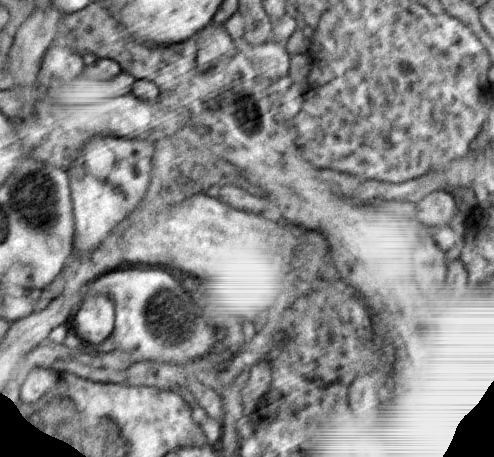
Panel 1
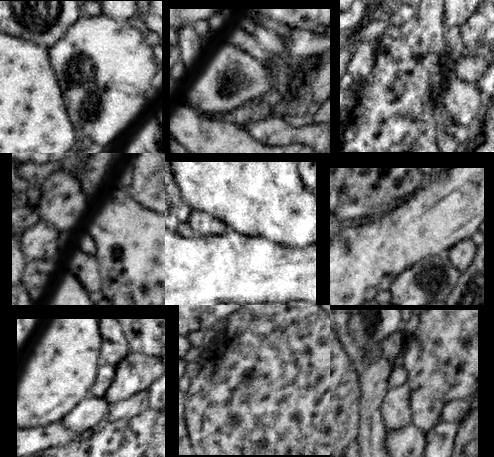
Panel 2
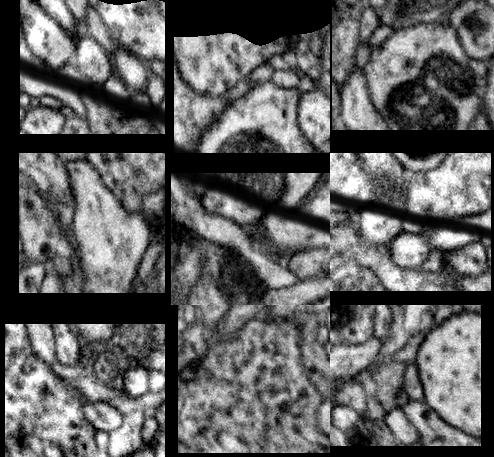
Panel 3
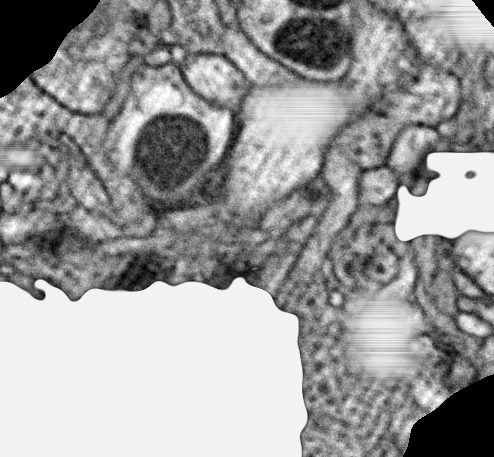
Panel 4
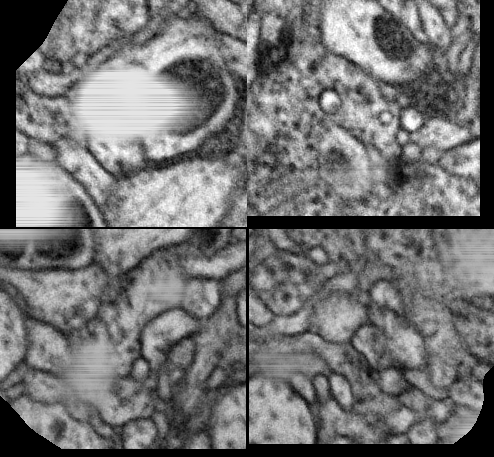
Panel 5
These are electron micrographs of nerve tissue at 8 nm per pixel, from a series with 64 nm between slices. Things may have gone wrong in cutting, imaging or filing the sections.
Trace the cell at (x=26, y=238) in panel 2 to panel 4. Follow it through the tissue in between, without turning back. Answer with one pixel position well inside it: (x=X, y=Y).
(x=431, y=96)

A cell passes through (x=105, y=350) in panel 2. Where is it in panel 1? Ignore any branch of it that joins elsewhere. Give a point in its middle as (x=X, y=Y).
(x=213, y=42)

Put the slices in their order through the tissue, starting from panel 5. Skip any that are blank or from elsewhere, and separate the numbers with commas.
5, 4, 3, 1, 2

